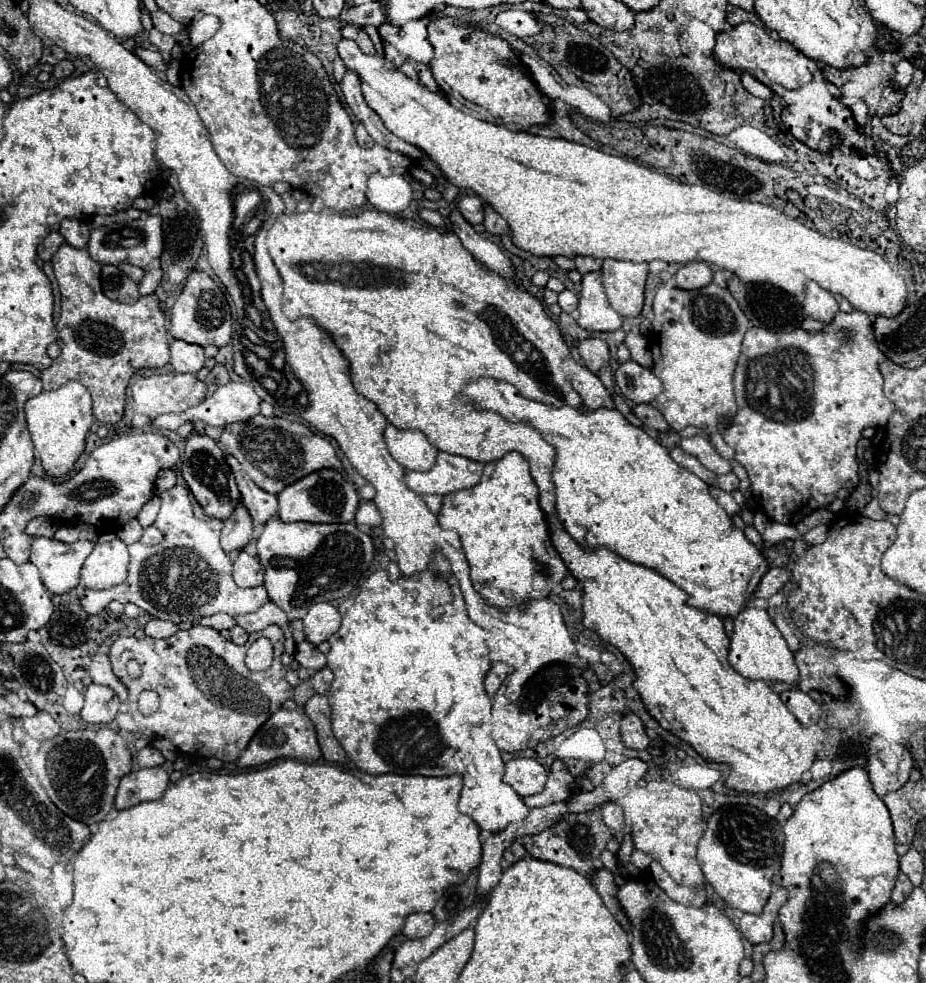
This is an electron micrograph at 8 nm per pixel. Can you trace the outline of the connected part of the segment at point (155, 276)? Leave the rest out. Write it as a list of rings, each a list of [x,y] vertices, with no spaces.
[[[150,268],[146,270],[144,278],[140,280],[140,294],[146,296],[146,294],[152,294],[156,290],[156,286],[160,284],[162,280],[162,268]]]

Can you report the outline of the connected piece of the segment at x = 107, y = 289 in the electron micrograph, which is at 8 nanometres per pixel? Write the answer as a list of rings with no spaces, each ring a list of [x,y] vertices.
[[[102,266],[102,290],[108,298],[120,302],[138,300],[138,284],[130,280],[118,266]]]

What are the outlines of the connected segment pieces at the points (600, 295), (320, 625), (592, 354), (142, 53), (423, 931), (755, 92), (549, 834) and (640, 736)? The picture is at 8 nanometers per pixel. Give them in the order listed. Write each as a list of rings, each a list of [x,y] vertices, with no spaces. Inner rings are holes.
[[[590,272],[582,278],[582,292],[578,304],[578,324],[592,332],[618,330],[622,326],[622,316],[610,306],[600,272]]]
[[[320,602],[308,610],[302,622],[304,622],[306,640],[318,646],[320,642],[328,640],[340,628],[340,612],[332,604]]]
[[[586,338],[580,344],[580,356],[592,372],[598,372],[602,366],[610,362],[610,350],[608,344],[602,338]]]
[[[136,48],[136,50],[134,50],[134,54],[136,54],[140,60],[144,60],[148,66],[152,66],[154,70],[164,72],[164,70],[168,68],[168,64],[166,64],[166,62],[164,62],[164,58],[160,56],[160,52],[154,52],[154,50],[144,50],[144,48]]]
[[[414,912],[406,918],[402,932],[406,934],[406,938],[420,938],[420,936],[428,936],[428,932],[432,932],[434,926],[436,926],[436,918],[432,916],[432,912]]]
[[[742,74],[742,86],[744,86],[752,96],[758,96],[758,98],[764,98],[764,100],[772,98],[772,90],[766,88],[762,82],[758,82],[758,80],[756,80],[754,76],[750,76],[750,74]]]
[[[592,808],[582,814],[564,814],[550,828],[546,828],[538,834],[532,834],[532,836],[524,836],[522,844],[532,858],[548,860],[548,862],[554,862],[560,866],[574,868],[576,872],[580,872],[584,876],[592,876],[592,872],[602,868],[602,862],[598,860],[598,856],[606,848],[610,838],[612,838],[612,830],[604,824],[600,808]]]
[[[632,712],[622,716],[622,740],[628,748],[634,748],[634,750],[646,750],[650,744],[642,720]]]

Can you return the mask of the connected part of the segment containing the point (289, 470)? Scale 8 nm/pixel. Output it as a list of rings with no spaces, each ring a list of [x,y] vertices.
[[[262,414],[246,422],[236,422],[224,426],[220,436],[222,450],[240,460],[244,472],[266,492],[278,494],[288,484],[304,478],[306,474],[322,468],[342,468],[340,458],[336,456],[330,440],[314,434],[308,426],[290,422],[286,418],[266,418]]]

